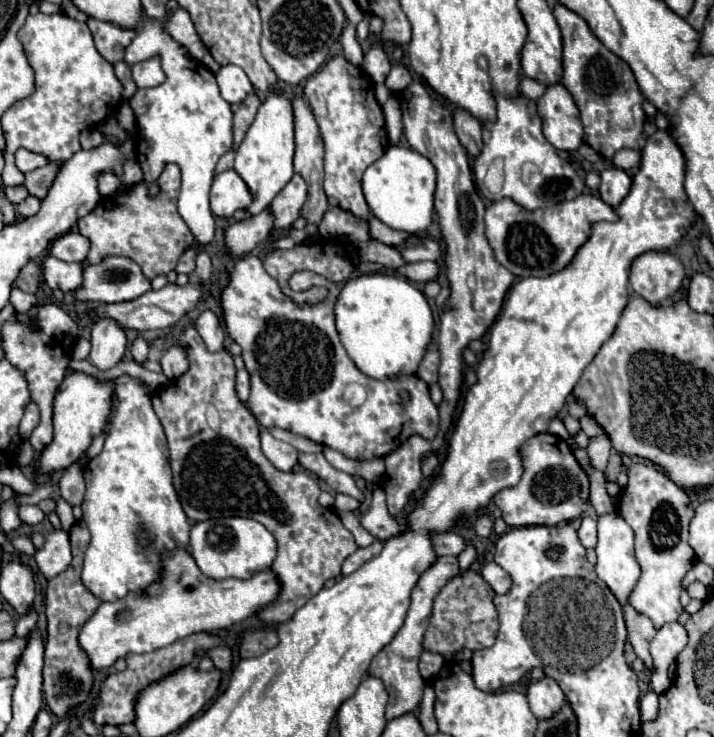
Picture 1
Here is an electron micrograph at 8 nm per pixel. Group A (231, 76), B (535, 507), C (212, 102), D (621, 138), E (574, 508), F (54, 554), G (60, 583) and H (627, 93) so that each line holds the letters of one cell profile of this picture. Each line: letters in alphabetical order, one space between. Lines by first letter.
A
B E
C
D H
F
G

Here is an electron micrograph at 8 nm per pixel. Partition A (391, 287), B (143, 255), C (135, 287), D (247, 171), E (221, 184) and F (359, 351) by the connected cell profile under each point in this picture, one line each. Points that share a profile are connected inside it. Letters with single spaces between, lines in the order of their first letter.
A F
B
C
D
E

